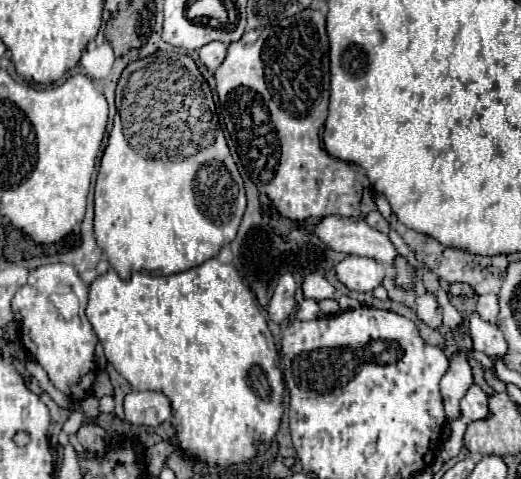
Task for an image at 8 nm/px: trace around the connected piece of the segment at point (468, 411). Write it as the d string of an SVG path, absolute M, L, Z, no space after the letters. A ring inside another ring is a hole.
M470 386L470 390L466 392L466 396L462 398L462 416L466 416L468 420L484 420L488 416L488 396L478 388L478 386Z

